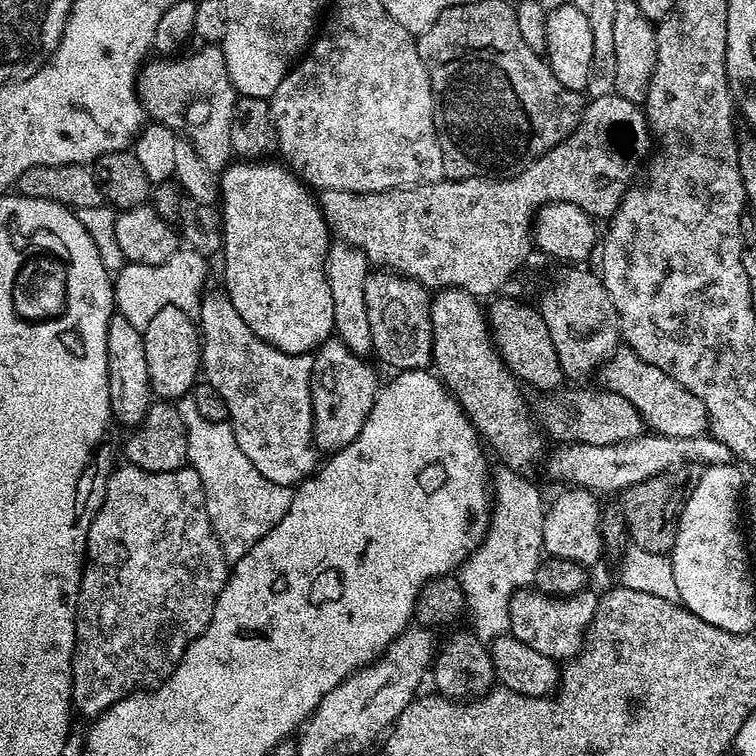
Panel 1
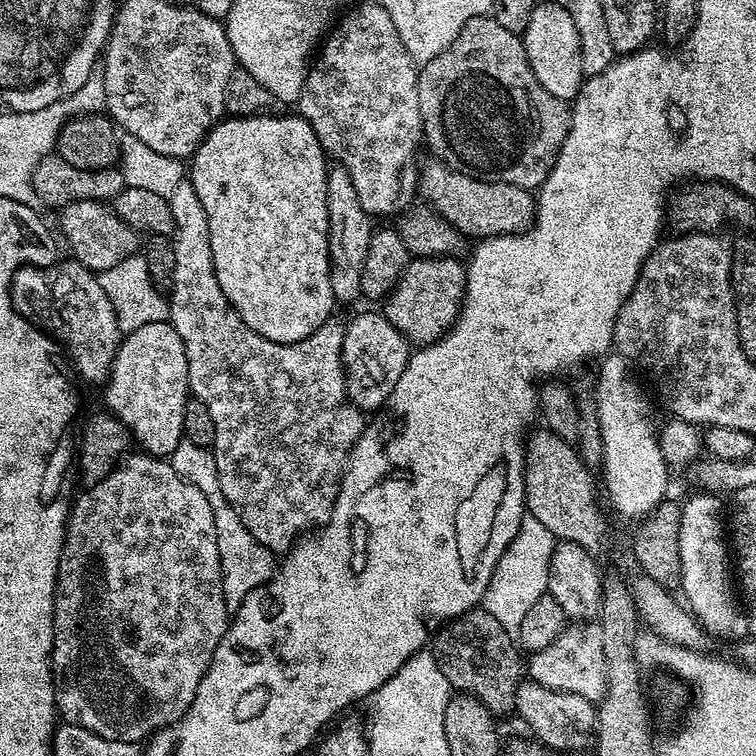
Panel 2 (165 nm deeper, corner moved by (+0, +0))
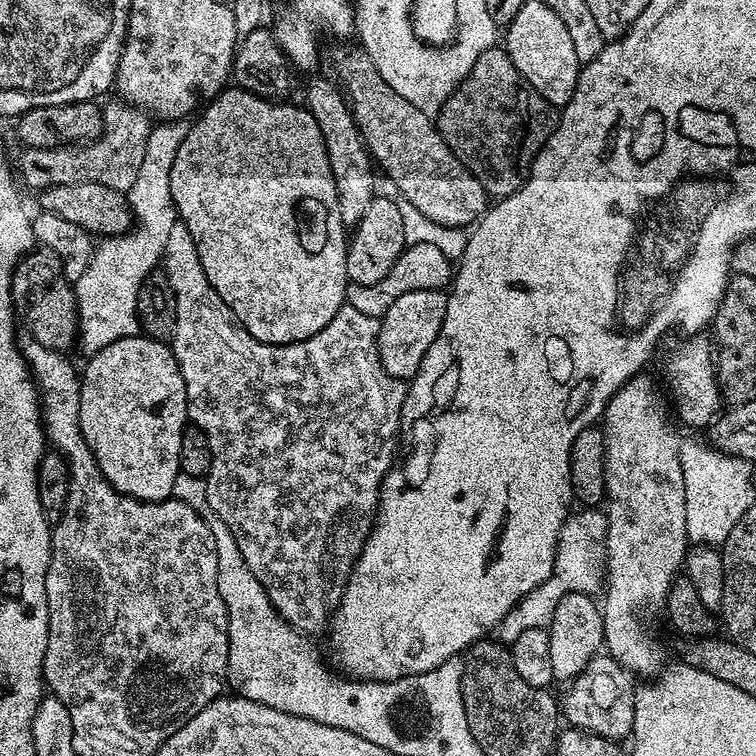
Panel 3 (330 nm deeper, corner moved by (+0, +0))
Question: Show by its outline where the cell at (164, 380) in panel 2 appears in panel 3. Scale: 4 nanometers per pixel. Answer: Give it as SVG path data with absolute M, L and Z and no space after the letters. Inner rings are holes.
M137 334L118 338L118 342L110 342L110 346L91 353L87 360L88 365L82 368L82 375L80 376L80 405L77 406L76 413L78 414L82 438L88 449L94 454L101 474L108 479L113 490L121 492L124 496L132 496L136 500L149 500L152 504L159 500L169 499L174 490L174 478L178 478L181 473L178 450L182 450L182 430L189 423L186 386L182 382L182 374L178 370L178 362L174 358L171 347L163 340L155 340L149 336Z

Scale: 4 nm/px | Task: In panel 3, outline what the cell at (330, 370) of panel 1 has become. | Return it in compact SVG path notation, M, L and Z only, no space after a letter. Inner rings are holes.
M438 288L410 290L410 294L394 298L390 310L386 310L386 314L379 317L378 354L382 358L386 374L396 380L411 381L418 366L422 366L422 358L426 358L426 350L430 350L430 342L434 342L434 338L438 338L438 330L442 330L447 301L448 292Z

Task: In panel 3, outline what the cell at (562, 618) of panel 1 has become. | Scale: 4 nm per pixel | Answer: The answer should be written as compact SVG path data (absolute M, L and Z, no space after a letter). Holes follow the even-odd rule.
M593 656L591 662L571 681L570 687L572 689L565 694L564 700L562 696L562 716L571 727L583 728L585 732L617 742L631 737L637 685L632 674L626 672L613 656Z

